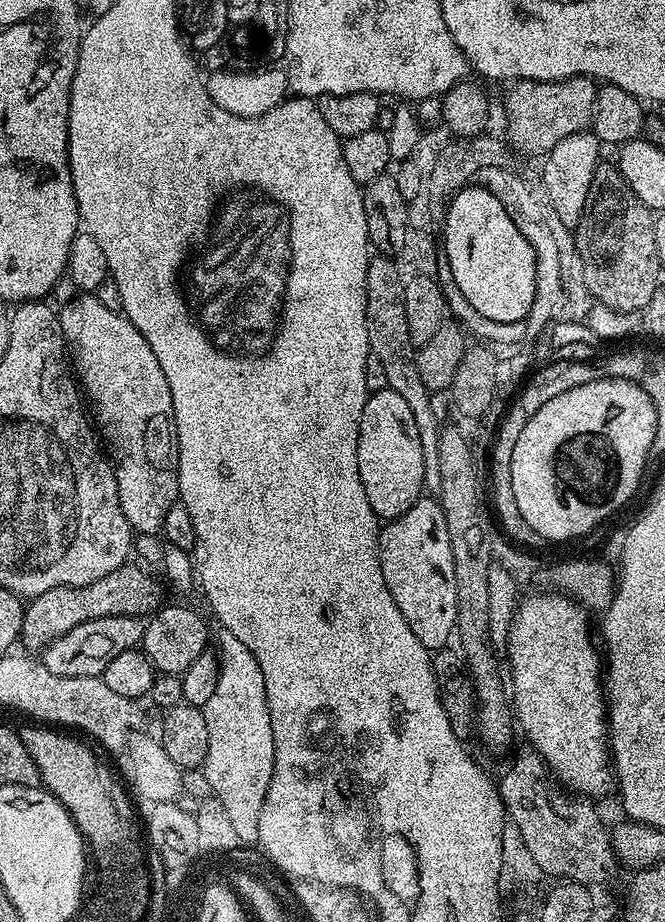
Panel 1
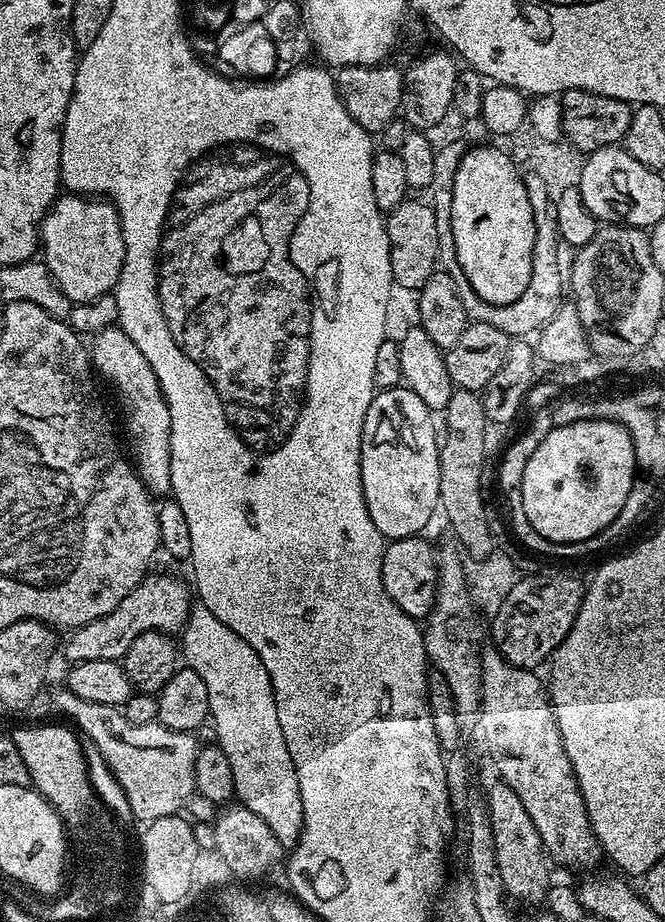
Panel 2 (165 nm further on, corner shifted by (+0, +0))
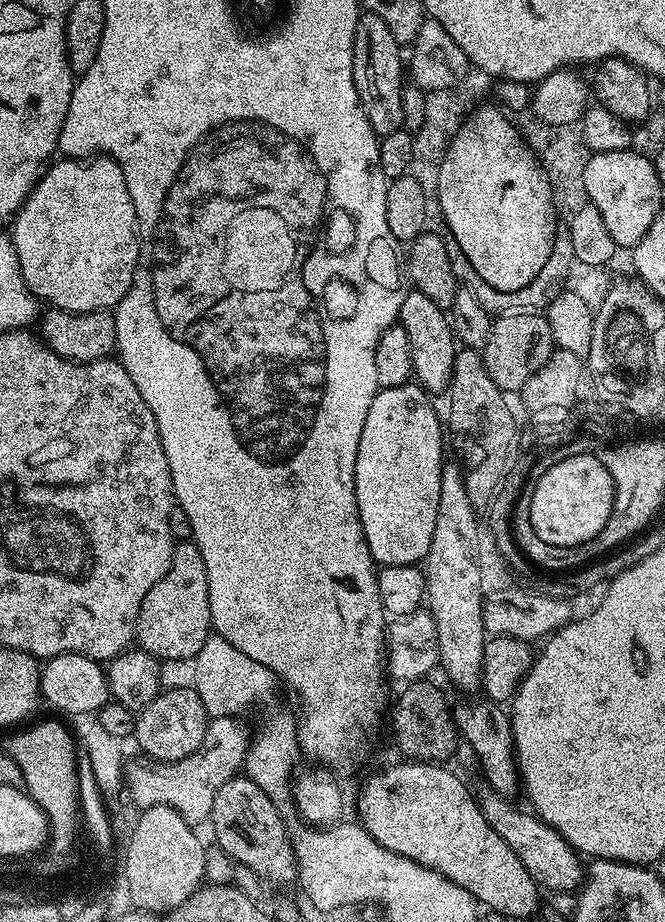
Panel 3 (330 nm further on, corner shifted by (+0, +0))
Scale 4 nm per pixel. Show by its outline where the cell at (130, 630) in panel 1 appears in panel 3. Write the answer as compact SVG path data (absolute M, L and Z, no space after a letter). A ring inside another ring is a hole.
M191 540L173 543L172 565L162 578L158 578L158 582L154 582L154 586L150 586L150 594L142 598L136 619L135 643L161 662L192 662L213 632L206 562L202 562L202 554Z

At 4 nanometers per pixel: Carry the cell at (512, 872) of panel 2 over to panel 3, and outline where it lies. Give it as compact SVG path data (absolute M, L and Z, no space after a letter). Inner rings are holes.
M480 698L477 704L455 705L454 717L456 731L463 743L472 747L480 768L484 771L483 783L494 786L498 794L507 798L514 797L522 788L520 769L516 767L516 743L512 741L512 721L509 713L499 704L487 698Z

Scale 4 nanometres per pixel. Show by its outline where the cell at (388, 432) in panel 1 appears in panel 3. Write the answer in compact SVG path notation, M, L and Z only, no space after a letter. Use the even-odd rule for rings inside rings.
M412 382L398 386L397 388L381 388L380 391L376 393L374 402L370 402L370 414L366 414L366 426L362 426L362 438L358 442L358 462L356 463L356 497L358 498L358 514L362 518L362 530L366 534L366 546L370 546L372 559L380 566L406 566L407 564L419 565L428 555L428 551L430 550L430 538L434 538L434 522L438 519L438 494L442 490L442 470L446 463L446 457L444 457L444 444L446 448L446 440L445 437L444 440L440 437L440 428L442 432L441 417L440 420L436 417L436 412L432 409L432 404L428 399L430 399L429 393L426 392L424 388L417 386Z

